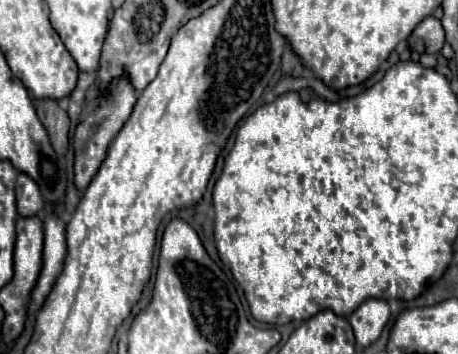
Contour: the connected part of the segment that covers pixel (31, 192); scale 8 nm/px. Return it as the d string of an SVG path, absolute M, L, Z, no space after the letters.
M20 174L16 180L16 204L18 214L24 218L32 218L44 208L44 200L36 182L26 174Z

